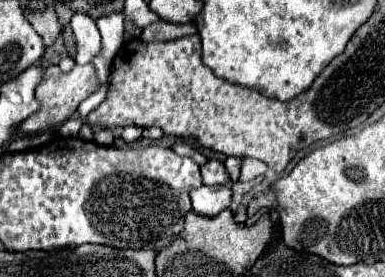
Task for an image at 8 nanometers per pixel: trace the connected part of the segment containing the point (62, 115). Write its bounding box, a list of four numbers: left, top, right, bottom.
[16,64,100,136]

